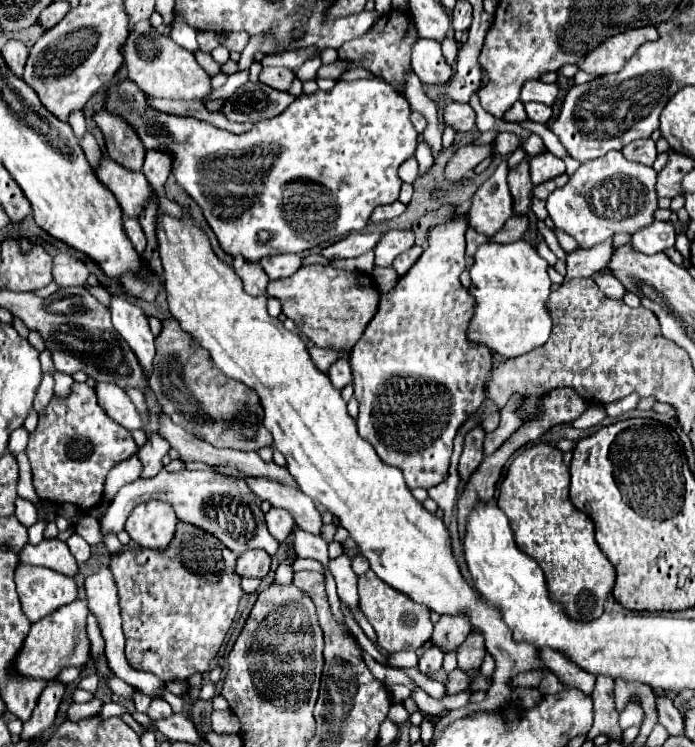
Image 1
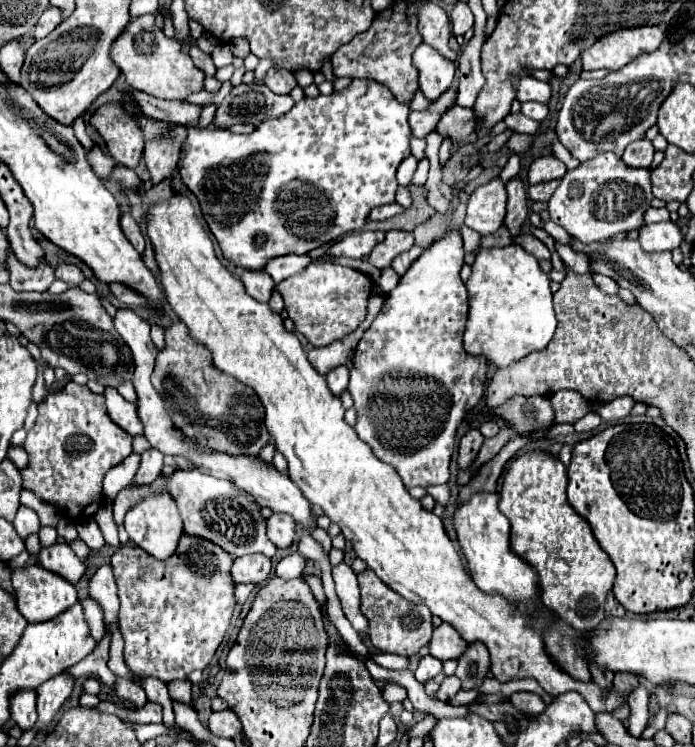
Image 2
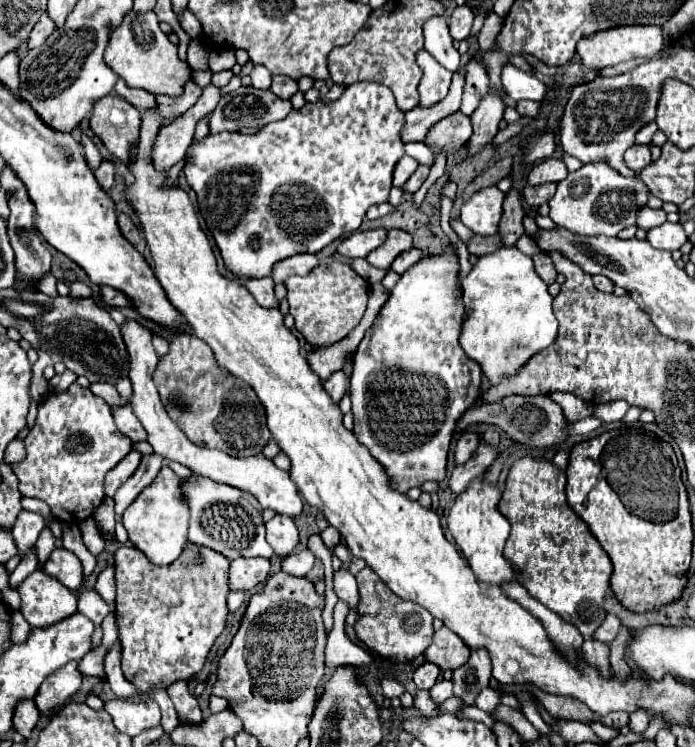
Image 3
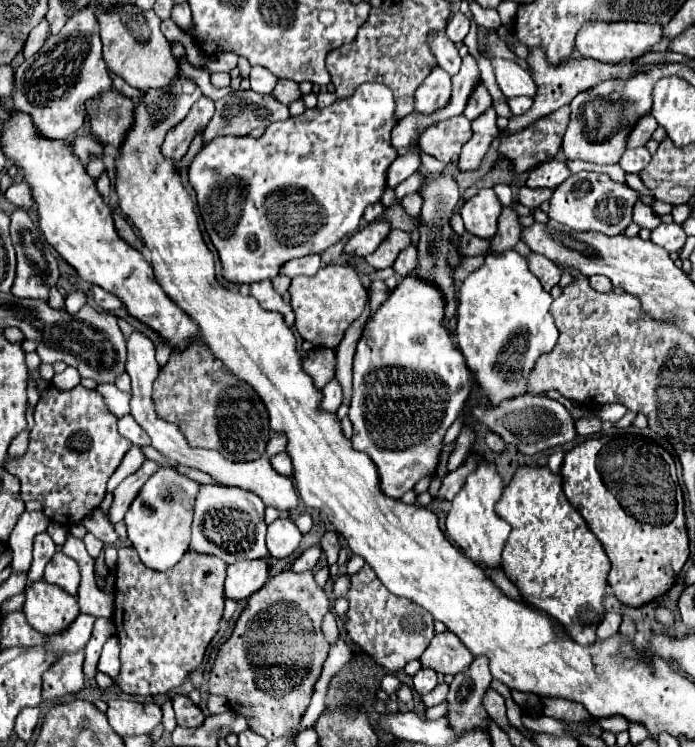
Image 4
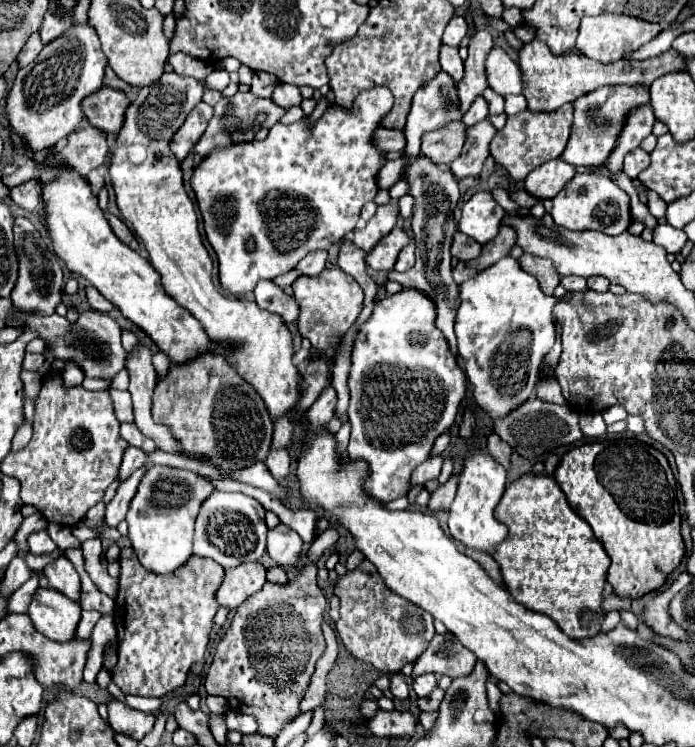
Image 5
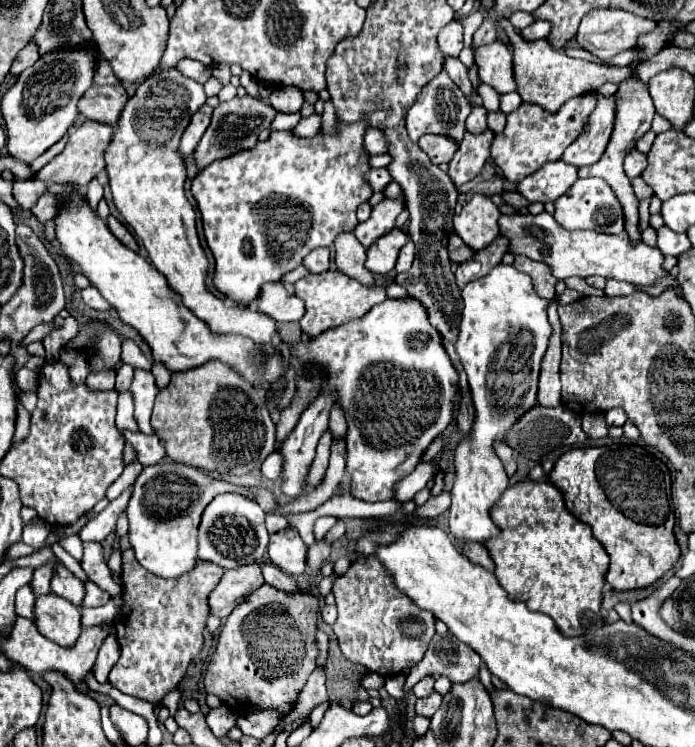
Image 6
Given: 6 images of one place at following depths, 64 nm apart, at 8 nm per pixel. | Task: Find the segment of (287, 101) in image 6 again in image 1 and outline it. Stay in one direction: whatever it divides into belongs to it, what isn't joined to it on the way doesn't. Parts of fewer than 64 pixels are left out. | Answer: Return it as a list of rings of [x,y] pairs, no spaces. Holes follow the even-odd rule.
[[[262,68],[258,80],[276,90],[288,90],[290,82],[294,80],[294,72],[288,68]]]

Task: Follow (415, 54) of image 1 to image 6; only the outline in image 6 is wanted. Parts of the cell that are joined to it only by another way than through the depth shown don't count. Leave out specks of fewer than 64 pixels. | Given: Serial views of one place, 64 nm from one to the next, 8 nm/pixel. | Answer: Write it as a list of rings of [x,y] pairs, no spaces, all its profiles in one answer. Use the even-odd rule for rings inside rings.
[[[440,72],[432,82],[428,82],[422,92],[418,94],[414,106],[408,110],[408,118],[406,118],[406,130],[412,142],[418,142],[418,138],[422,134],[428,132],[436,132],[436,134],[446,134],[454,140],[462,140],[464,134],[464,120],[470,114],[470,104],[466,100],[466,96],[462,96],[462,90],[450,80],[450,76],[446,72]],[[374,168],[372,174],[368,178],[368,182],[374,186],[374,190],[384,190],[384,186],[388,186],[392,182],[392,176],[388,172],[388,168]]]

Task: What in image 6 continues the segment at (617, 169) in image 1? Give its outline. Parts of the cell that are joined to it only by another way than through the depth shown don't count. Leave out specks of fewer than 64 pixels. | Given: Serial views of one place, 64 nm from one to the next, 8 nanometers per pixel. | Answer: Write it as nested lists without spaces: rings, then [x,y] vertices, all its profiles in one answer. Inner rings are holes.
[[[578,178],[574,186],[570,186],[570,190],[554,202],[554,206],[554,218],[566,230],[596,230],[604,234],[624,232],[622,204],[618,202],[618,196],[604,178]]]

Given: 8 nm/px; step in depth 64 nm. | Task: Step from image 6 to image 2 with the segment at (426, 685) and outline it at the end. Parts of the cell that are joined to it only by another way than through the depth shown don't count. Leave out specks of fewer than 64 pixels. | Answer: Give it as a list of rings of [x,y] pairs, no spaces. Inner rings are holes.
[[[428,654],[428,656],[424,656],[424,658],[420,660],[414,676],[416,676],[418,682],[426,682],[426,680],[432,680],[434,676],[438,676],[440,672],[442,672],[442,662],[440,662],[438,658],[432,658],[432,656]]]

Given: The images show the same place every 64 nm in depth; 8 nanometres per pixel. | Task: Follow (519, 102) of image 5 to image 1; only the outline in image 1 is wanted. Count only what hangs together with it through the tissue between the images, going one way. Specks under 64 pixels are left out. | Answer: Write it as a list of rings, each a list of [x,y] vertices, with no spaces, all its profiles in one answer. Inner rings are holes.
[[[526,102],[524,104],[526,108],[526,114],[532,122],[540,122],[540,124],[546,124],[550,118],[552,118],[552,108],[546,106],[546,104],[540,104],[540,102]]]

